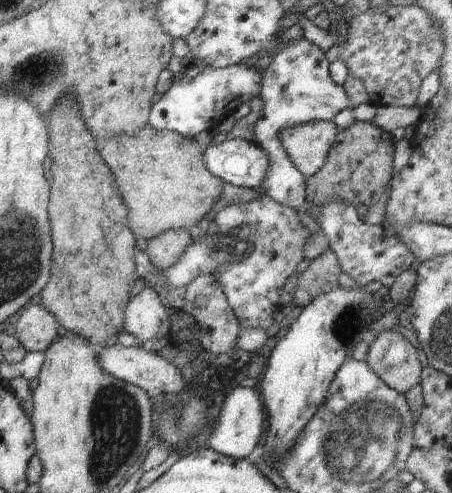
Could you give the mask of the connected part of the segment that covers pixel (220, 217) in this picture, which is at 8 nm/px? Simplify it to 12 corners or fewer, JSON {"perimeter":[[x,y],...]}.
{"perimeter":[[264,195],[224,206],[222,231],[248,224],[255,249],[211,274],[242,328],[266,331],[310,236]]}

